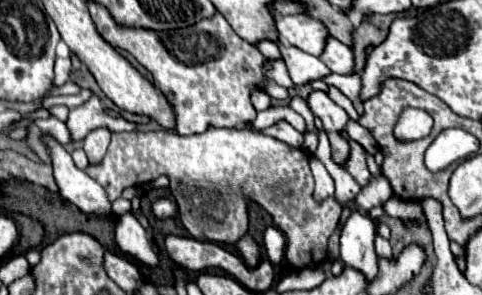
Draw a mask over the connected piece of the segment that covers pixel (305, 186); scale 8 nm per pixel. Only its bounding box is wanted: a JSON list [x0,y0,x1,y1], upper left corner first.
[87,129,341,269]

